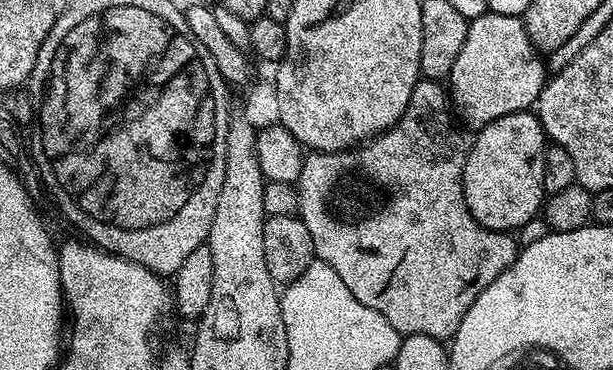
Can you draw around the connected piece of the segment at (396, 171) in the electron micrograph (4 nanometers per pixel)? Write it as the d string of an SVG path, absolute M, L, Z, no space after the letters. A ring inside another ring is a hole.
M419 78L418 84L412 89L408 109L404 109L404 113L395 127L389 127L388 130L374 136L357 149L307 154L296 184L296 211L304 221L304 225L308 225L315 256L332 269L336 269L340 281L344 281L344 285L348 285L352 297L356 297L356 301L360 301L360 305L368 305L368 309L376 309L385 317L388 325L395 327L398 334L403 337L427 335L443 341L453 339L456 329L460 329L460 321L464 321L464 313L468 313L472 301L476 301L476 297L480 297L480 293L484 293L484 289L488 289L488 285L492 285L492 281L496 281L496 277L500 277L500 273L504 273L504 269L508 269L514 264L514 258L518 256L520 250L520 244L513 234L488 229L484 225L480 225L480 221L476 221L476 217L472 217L466 204L462 184L468 143L467 140L462 140L457 126L459 127L459 124L452 114L452 100L447 88L441 82Z

